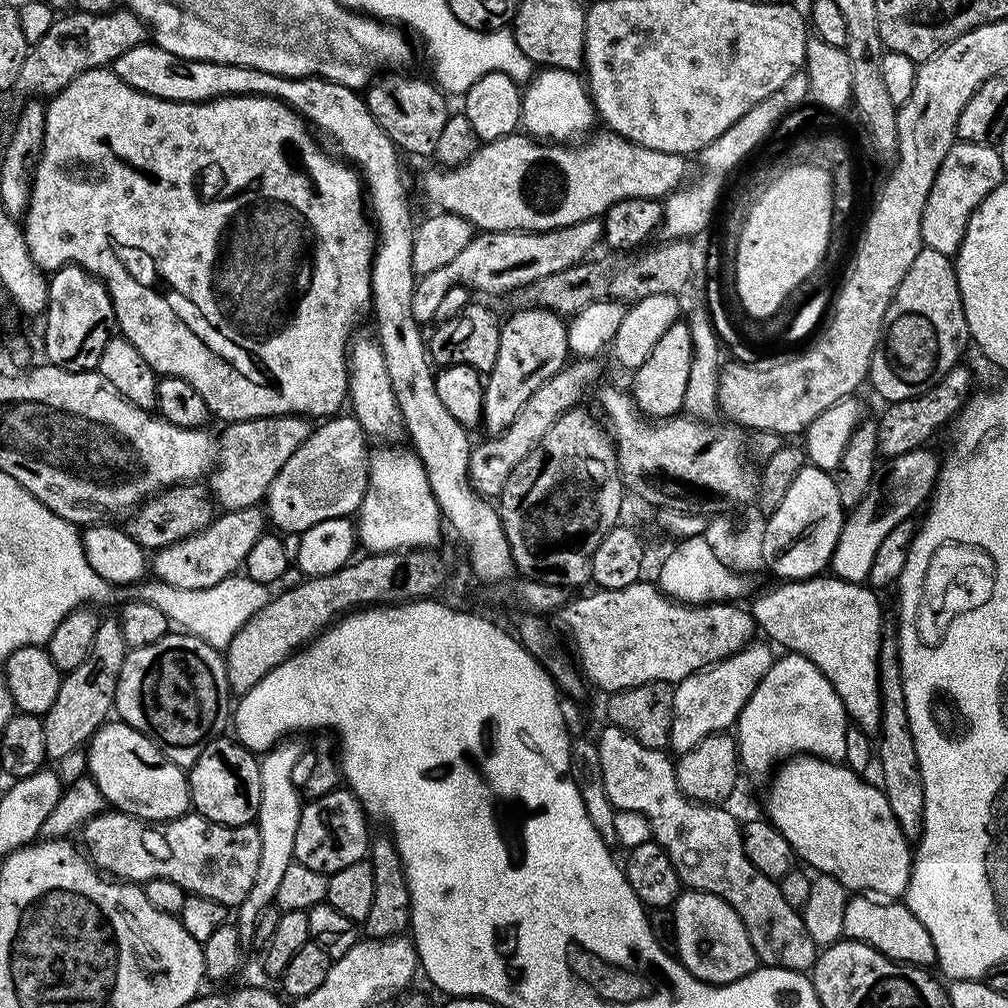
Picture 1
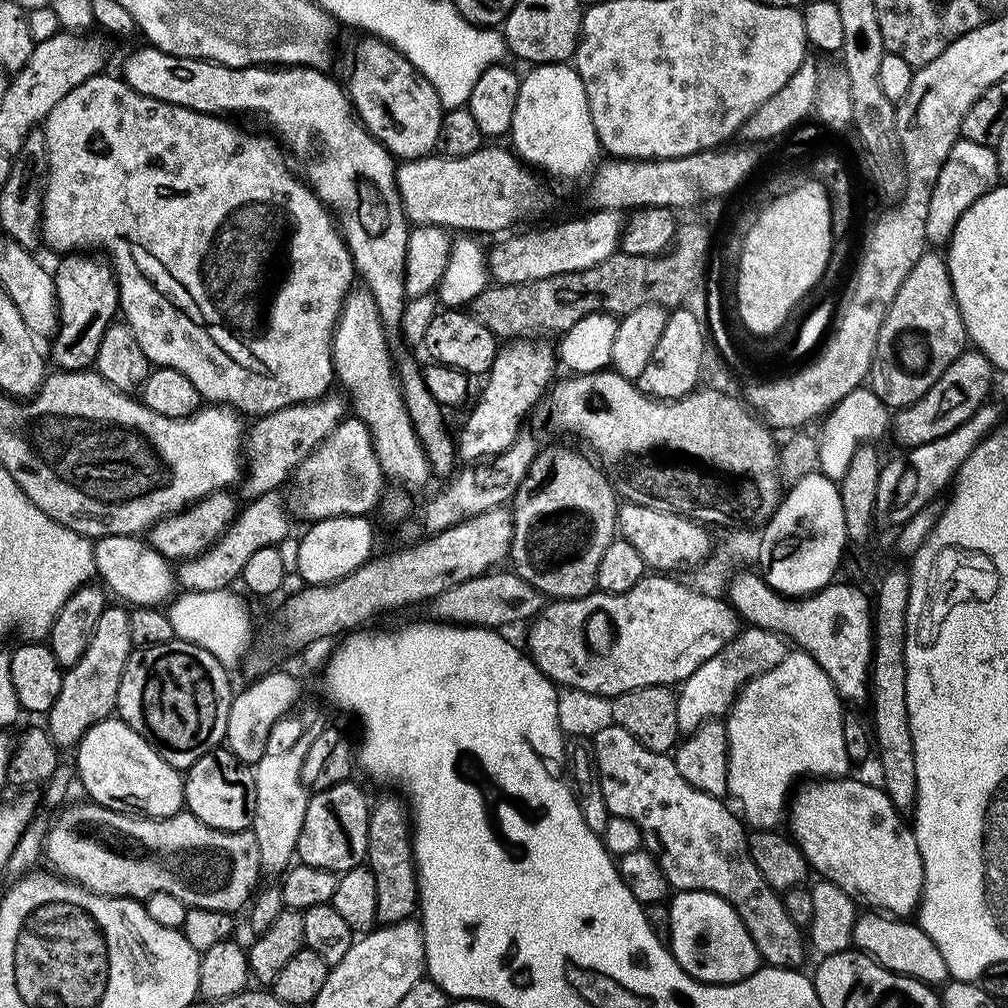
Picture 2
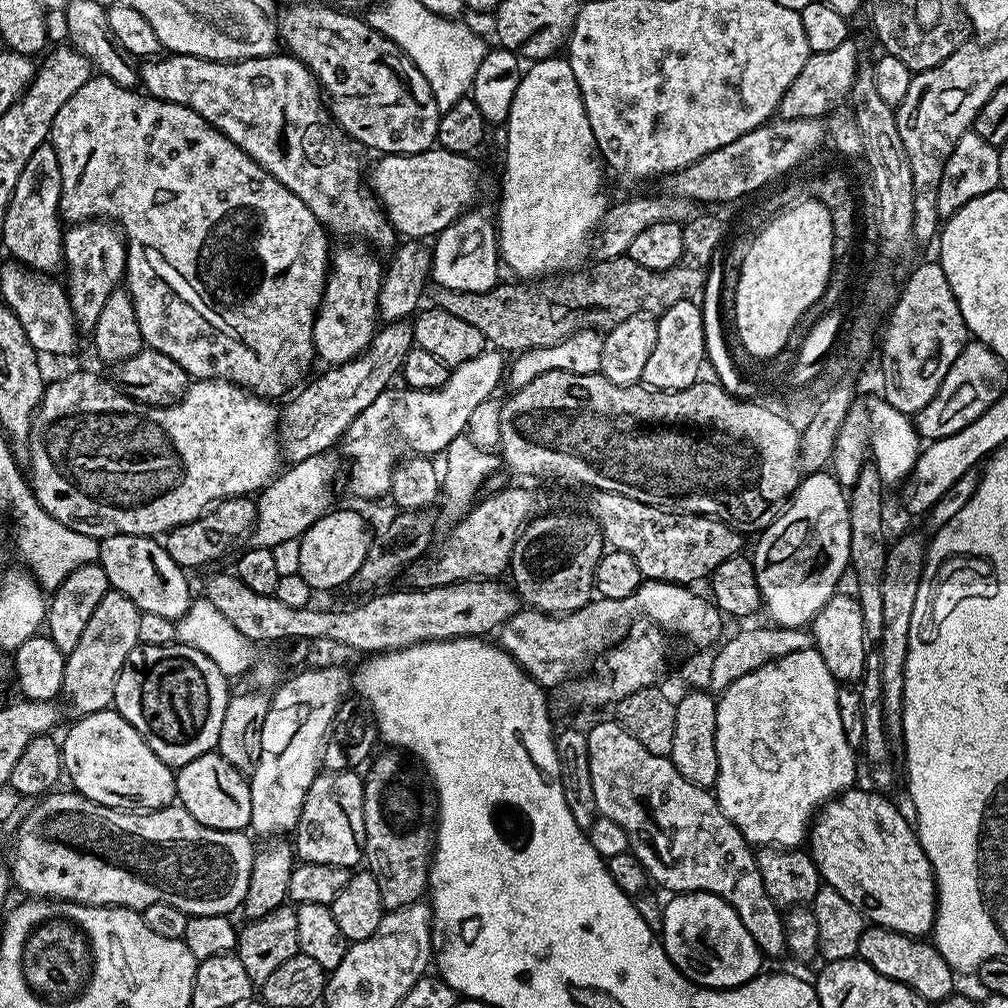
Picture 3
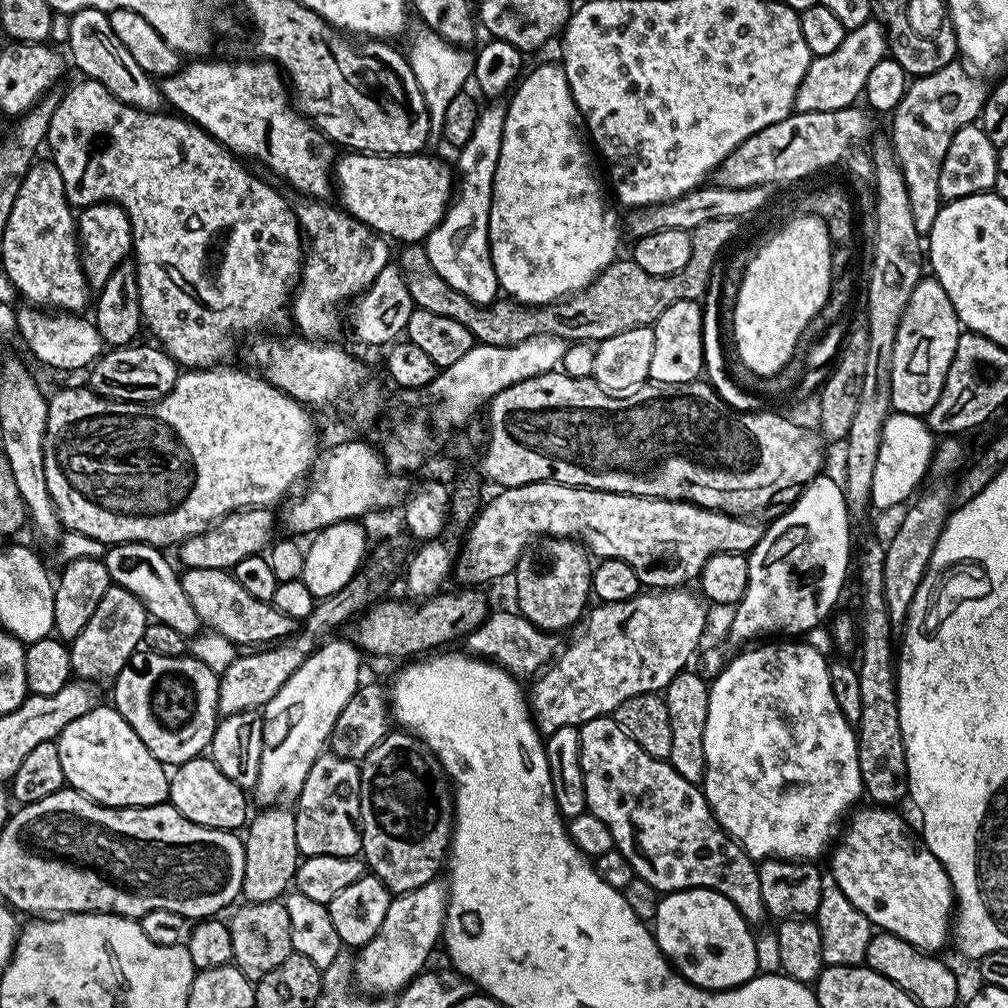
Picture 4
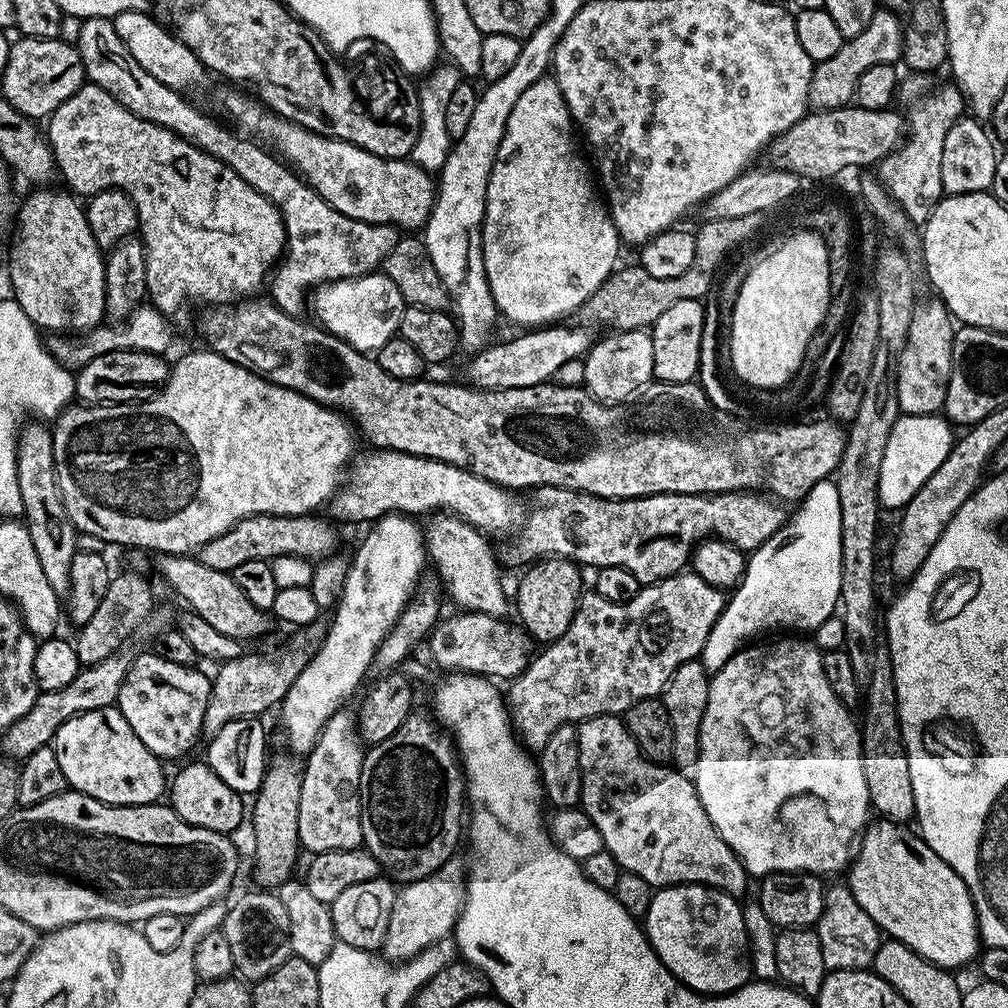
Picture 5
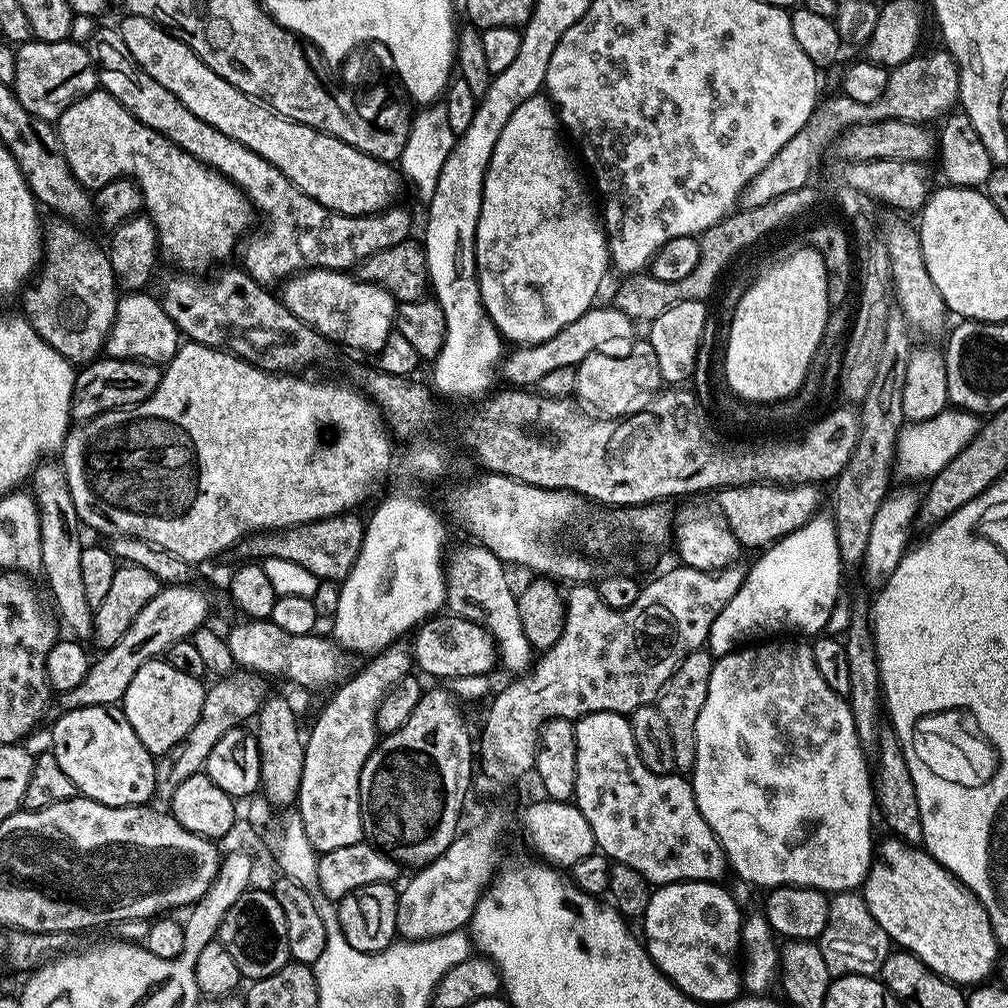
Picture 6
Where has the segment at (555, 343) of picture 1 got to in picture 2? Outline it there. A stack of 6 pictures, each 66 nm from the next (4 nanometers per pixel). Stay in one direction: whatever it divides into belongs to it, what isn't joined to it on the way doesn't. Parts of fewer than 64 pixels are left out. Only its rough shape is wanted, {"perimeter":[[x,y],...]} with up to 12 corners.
{"perimeter":[[520,337],[496,351],[455,439],[459,461],[516,441],[557,367],[553,345]]}

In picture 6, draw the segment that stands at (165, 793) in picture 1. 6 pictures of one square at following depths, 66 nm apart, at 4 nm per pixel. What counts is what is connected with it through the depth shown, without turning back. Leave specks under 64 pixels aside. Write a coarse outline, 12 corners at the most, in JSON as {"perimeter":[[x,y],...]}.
{"perimeter":[[120,706],[59,713],[50,750],[111,808],[156,794],[156,760]]}

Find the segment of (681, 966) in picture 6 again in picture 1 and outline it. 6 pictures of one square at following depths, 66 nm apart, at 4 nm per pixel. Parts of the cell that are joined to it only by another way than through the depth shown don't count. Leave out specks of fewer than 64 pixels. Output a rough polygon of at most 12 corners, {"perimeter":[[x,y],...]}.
{"perimeter":[[681,891],[675,955],[729,984],[758,967],[742,918],[709,892]]}

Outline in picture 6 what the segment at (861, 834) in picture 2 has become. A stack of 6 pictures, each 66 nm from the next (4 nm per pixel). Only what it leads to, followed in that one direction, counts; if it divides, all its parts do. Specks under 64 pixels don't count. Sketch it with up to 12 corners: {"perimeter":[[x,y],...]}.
{"perimeter":[[879,841],[862,885],[893,945],[957,986],[1002,948],[923,847]]}

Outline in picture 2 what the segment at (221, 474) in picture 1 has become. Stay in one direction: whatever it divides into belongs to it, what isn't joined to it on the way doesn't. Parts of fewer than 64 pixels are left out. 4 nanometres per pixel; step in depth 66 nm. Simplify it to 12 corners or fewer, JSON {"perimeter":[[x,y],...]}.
{"perimeter":[[325,395],[265,412],[242,440],[247,499],[274,492],[345,419]]}

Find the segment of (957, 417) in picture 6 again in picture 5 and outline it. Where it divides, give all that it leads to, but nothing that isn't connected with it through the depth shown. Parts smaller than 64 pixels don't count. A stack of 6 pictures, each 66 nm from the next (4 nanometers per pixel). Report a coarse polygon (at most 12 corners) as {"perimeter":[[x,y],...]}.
{"perimeter":[[940,414],[906,415],[878,478],[885,511],[902,510],[956,441]]}

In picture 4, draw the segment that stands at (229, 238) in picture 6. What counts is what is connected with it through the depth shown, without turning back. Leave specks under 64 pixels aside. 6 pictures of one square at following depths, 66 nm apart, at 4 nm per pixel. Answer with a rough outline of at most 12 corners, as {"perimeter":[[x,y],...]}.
{"perimeter":[[87,78],[47,147],[130,218],[181,369],[285,311],[293,205],[179,114]]}

